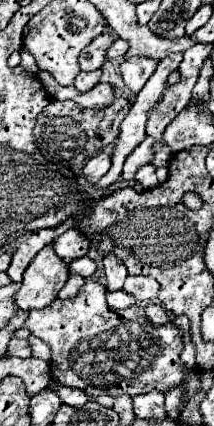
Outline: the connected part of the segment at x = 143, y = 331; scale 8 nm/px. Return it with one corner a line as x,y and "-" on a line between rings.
87,281
75,299
55,299
45,309
29,311
23,327
51,347
51,377
61,385
85,389
91,399
99,395
137,395
153,389
165,393
165,387
173,387
173,383
181,383
181,379
185,379
185,371
181,371
179,363
179,353
183,347
181,329
171,323
161,327
151,325
139,305
121,311
109,307
105,301
105,285
97,281

